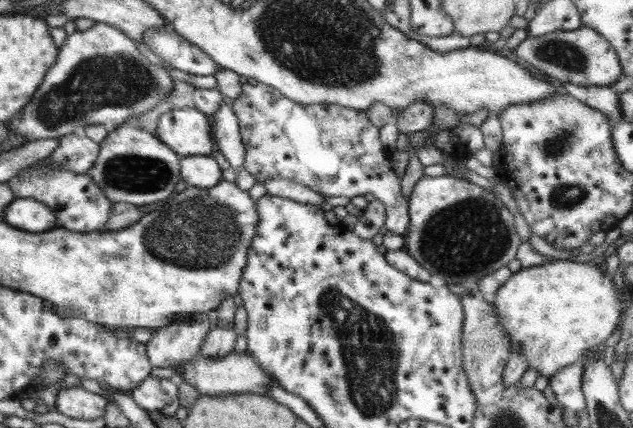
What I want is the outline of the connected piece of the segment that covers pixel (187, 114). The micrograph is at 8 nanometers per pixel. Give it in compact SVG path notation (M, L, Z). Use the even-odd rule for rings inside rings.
M195 107L173 108L159 116L156 136L179 158L213 154L213 132L207 114Z

